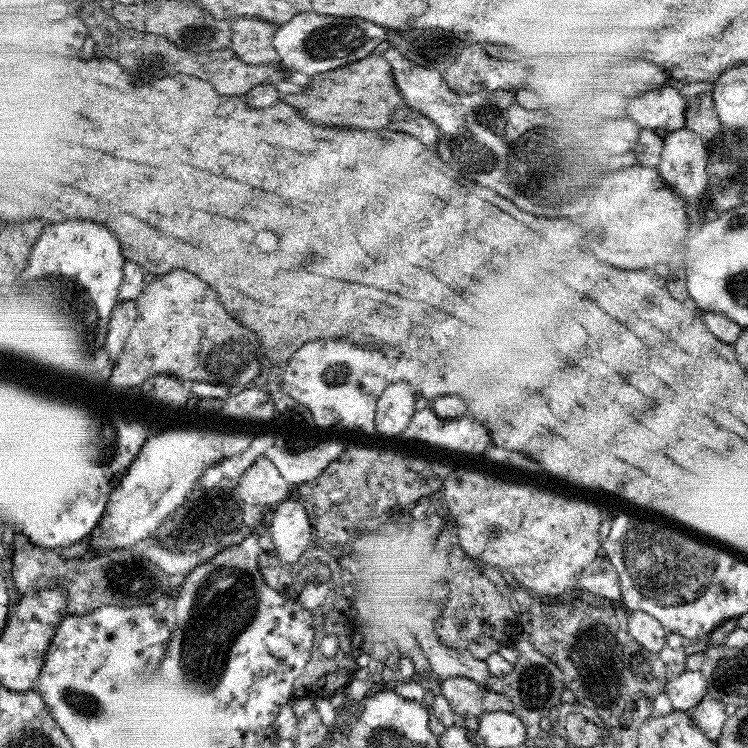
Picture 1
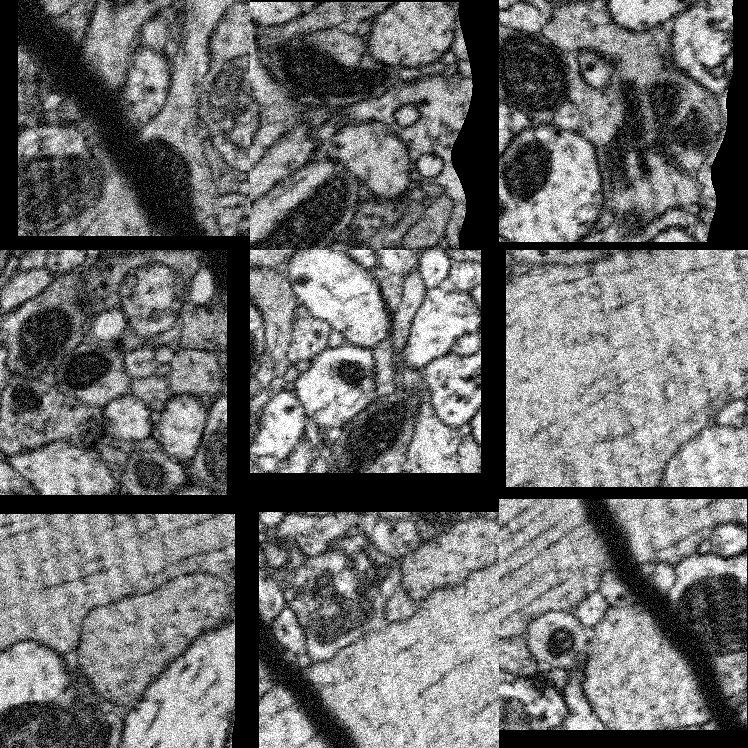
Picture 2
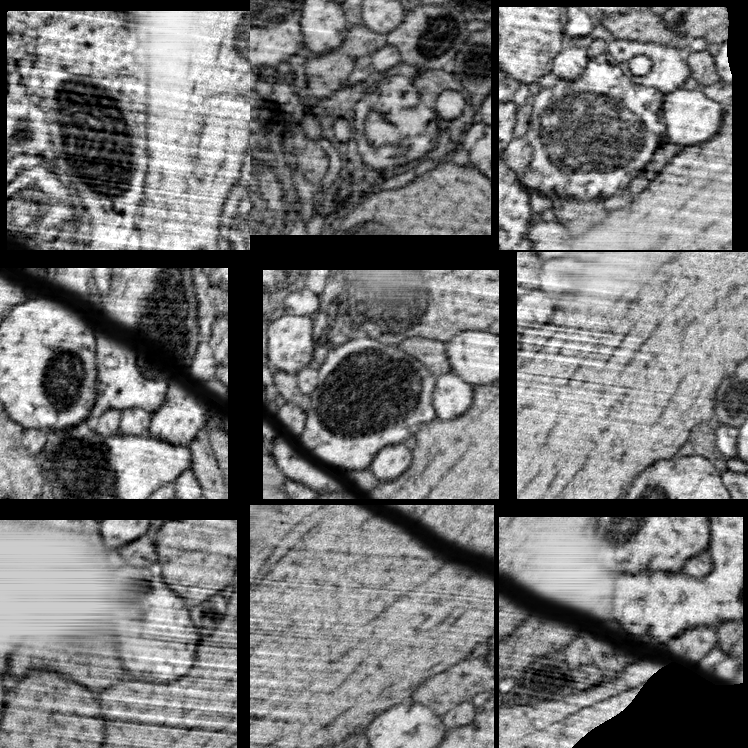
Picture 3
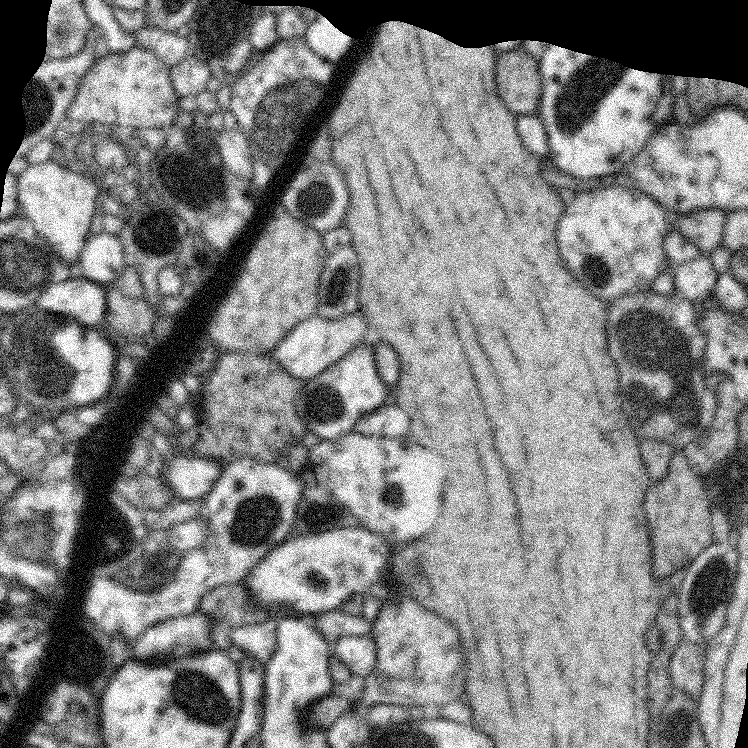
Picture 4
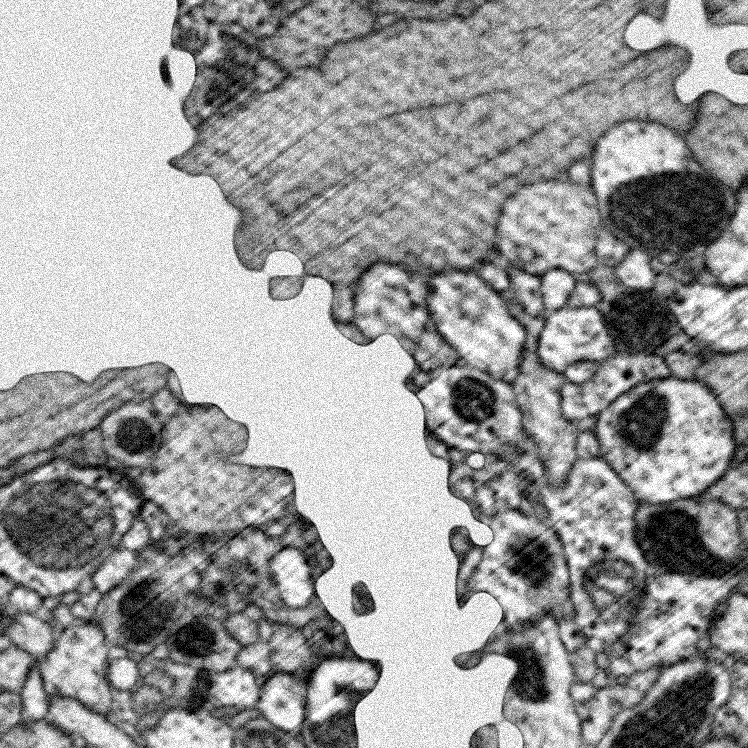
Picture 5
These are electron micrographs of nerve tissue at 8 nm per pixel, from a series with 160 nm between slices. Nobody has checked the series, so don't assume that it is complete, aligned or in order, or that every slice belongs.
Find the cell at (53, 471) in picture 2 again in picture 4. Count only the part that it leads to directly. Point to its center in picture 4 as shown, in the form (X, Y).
(57, 202)

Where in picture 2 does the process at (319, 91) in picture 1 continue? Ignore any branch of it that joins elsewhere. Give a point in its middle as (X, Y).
(471, 545)

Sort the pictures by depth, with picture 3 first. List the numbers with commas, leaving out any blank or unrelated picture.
3, 2, 5, 4, 1

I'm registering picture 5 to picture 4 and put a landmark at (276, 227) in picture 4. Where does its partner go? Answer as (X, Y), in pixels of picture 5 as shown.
(181, 464)

